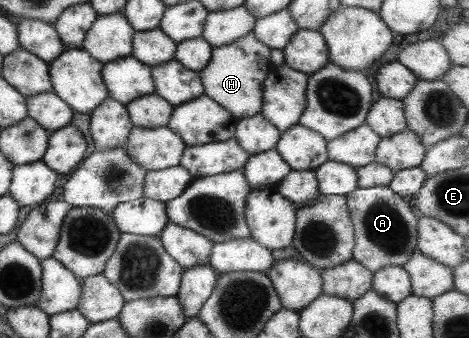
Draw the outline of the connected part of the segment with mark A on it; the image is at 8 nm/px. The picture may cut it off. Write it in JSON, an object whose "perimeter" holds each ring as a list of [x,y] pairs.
{"perimeter":[[[388,186],[357,188],[346,195],[346,208],[354,231],[352,259],[372,274],[385,266],[402,266],[416,250],[416,221],[408,199],[395,194]]]}

